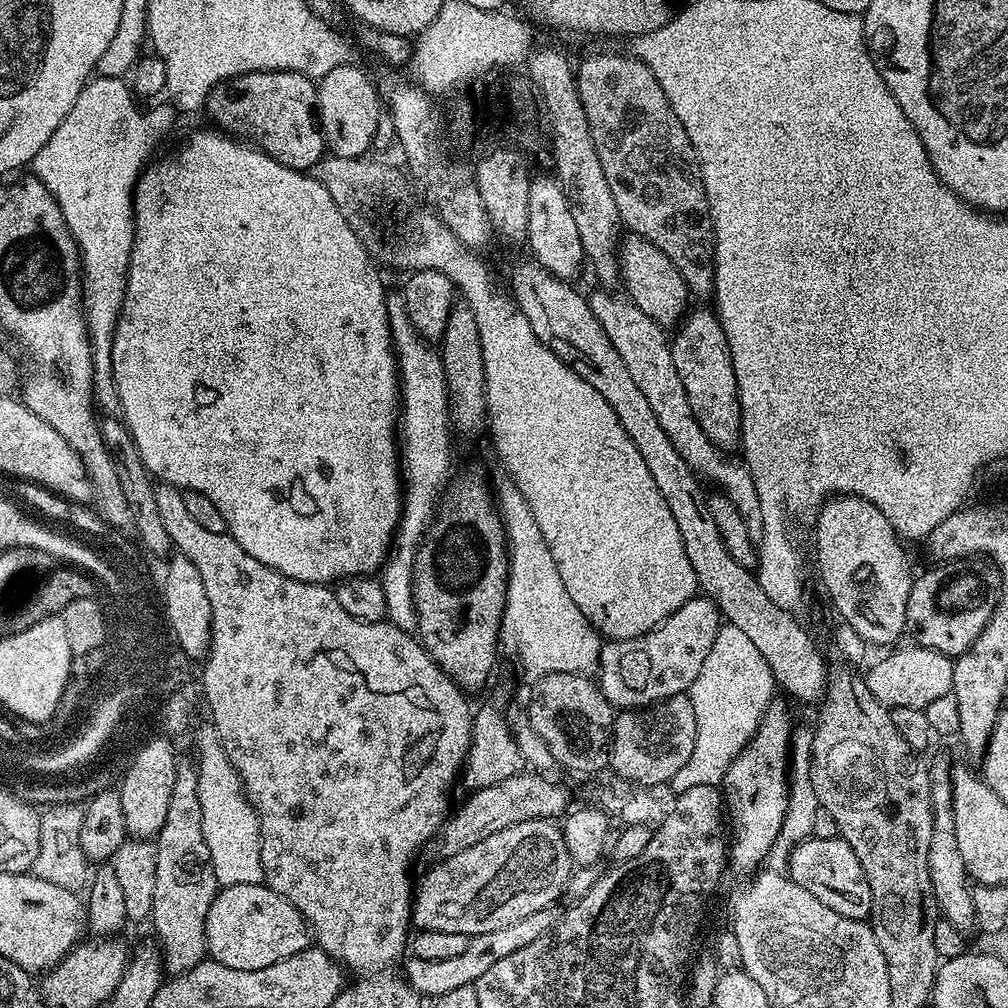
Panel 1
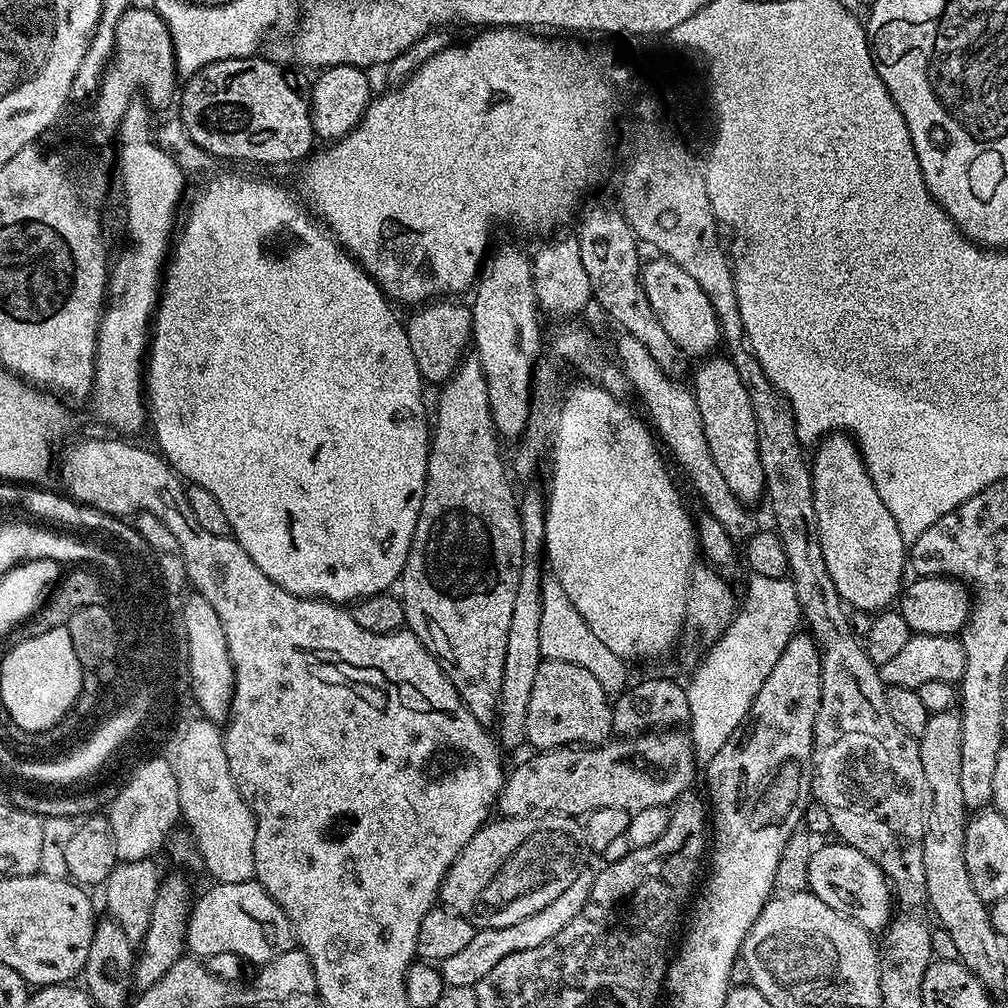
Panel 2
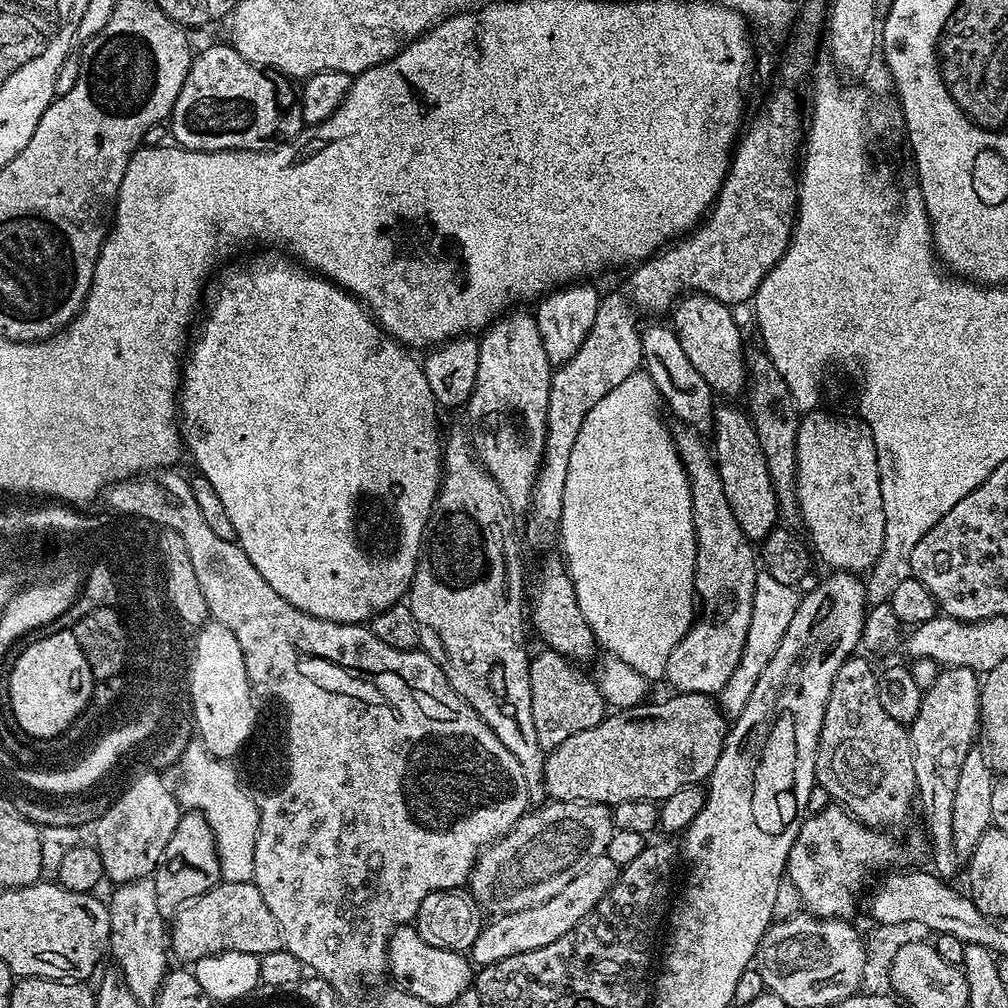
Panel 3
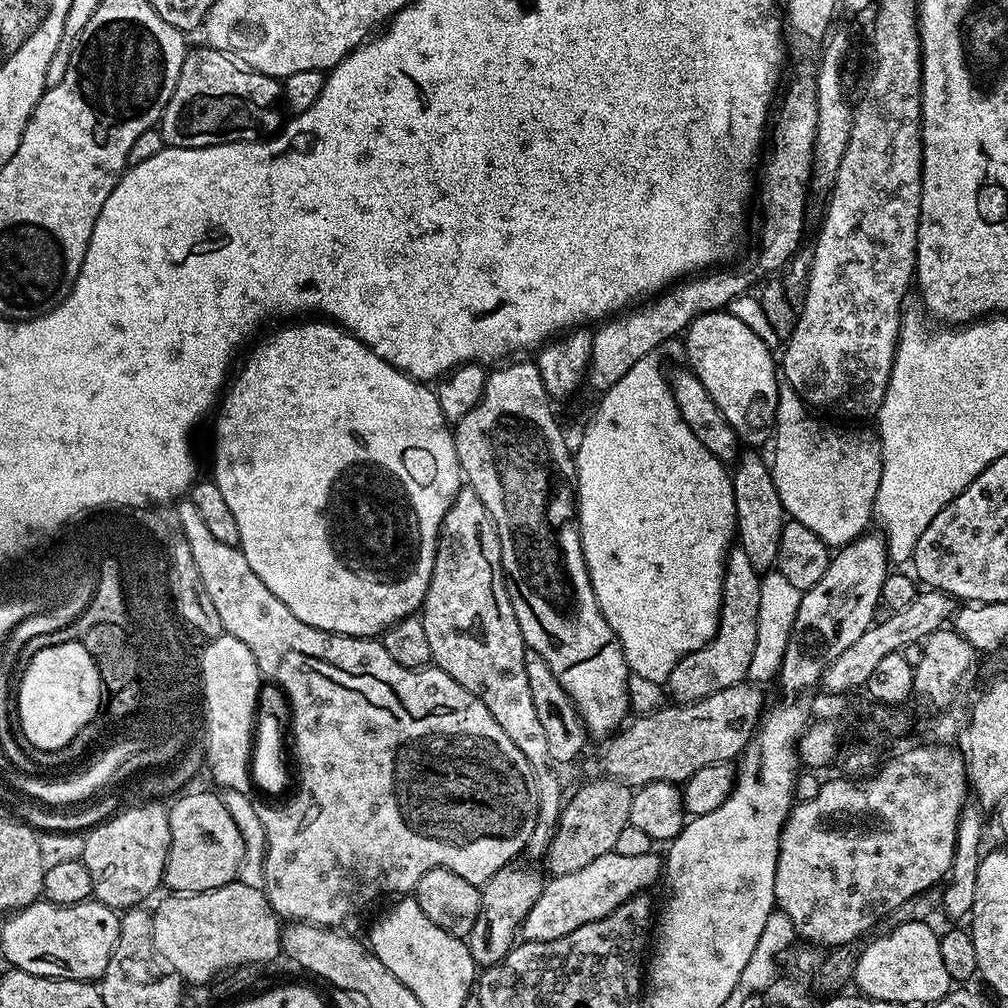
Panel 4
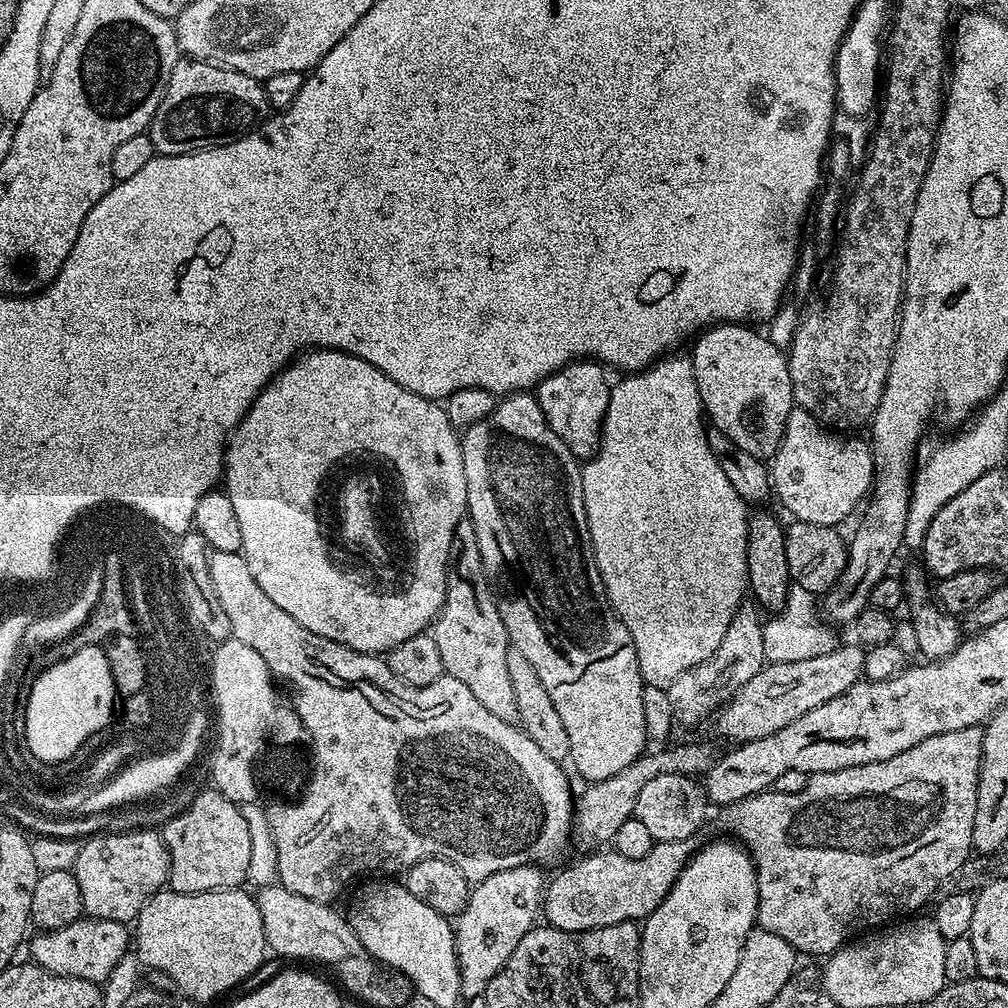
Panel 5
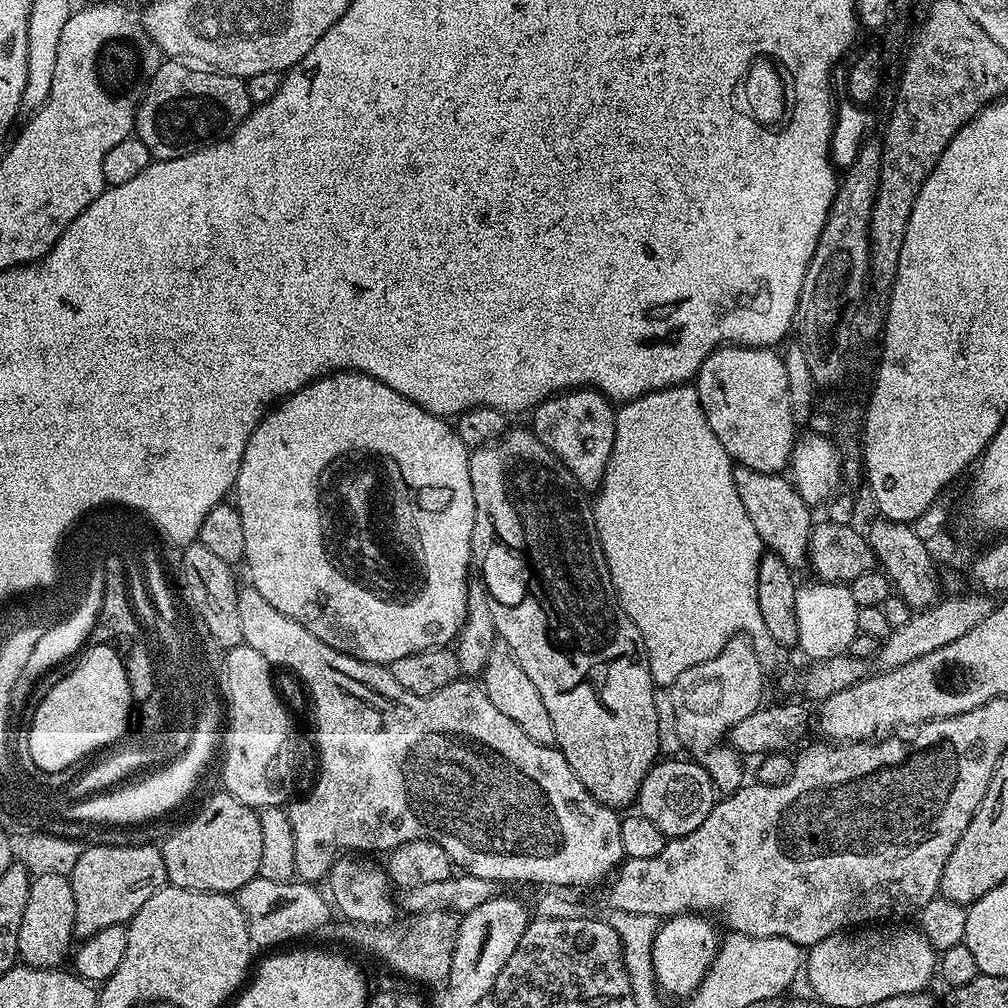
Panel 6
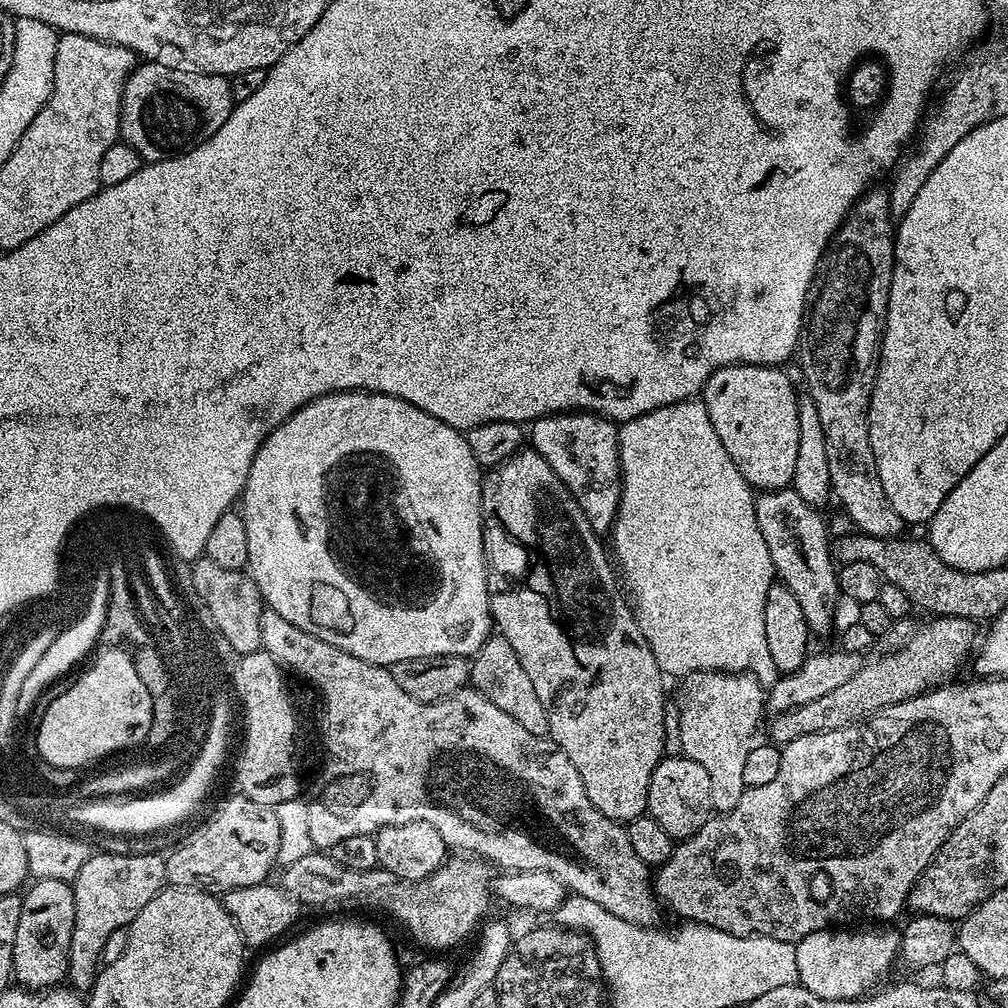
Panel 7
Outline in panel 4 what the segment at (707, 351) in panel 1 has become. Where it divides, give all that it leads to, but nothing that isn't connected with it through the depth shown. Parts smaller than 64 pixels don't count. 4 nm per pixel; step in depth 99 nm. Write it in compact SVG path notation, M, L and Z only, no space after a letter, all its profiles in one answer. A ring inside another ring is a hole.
M748 450L748 453L741 455L735 461L734 471L731 473L732 485L734 486L734 506L736 507L736 531L738 546L750 558L750 566L754 566L756 571L764 574L775 569L778 558L778 542L782 538L786 513L782 502L778 498L778 490L774 490L774 478L771 467L760 456L755 456L755 451Z

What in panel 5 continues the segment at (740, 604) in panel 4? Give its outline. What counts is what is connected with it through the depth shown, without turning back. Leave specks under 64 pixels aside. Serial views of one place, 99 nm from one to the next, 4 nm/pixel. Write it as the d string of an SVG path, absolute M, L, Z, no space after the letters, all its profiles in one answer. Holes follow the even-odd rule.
M745 602L734 614L722 643L706 662L698 662L698 666L690 666L686 674L674 678L674 682L668 687L668 711L673 717L676 716L684 724L700 724L704 719L719 712L720 707L758 670L764 667L766 661L762 650L762 616L757 605L752 602ZM757 612L757 613L756 613Z

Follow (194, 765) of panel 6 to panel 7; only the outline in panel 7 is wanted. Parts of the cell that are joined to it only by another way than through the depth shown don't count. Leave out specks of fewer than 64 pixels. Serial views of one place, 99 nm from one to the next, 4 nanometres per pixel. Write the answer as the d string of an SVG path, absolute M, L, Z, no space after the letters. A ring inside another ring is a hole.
M220 700L220 704L216 704L216 720L212 720L211 736L208 736L203 755L200 755L200 760L196 761L192 772L188 773L187 779L180 784L180 787L149 800L144 798L114 802L103 800L98 805L83 808L78 812L83 815L84 820L89 820L92 824L101 824L121 833L138 833L140 836L144 836L147 832L163 833L164 828L174 827L179 820L186 819L203 802L204 795L207 794L208 787L211 786L212 779L215 778L216 771L219 770L220 763L228 752L228 727L232 724L232 710L234 710L234 700Z

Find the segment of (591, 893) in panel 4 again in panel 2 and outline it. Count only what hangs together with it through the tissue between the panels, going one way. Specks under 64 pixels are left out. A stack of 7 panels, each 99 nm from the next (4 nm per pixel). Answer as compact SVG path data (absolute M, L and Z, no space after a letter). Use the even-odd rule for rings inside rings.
M582 871L578 878L574 878L574 882L570 882L570 886L566 886L566 890L562 890L562 894L558 894L558 898L552 899L547 906L542 906L538 914L530 914L530 918L522 918L522 922L514 922L514 926L477 930L474 938L470 938L470 943L464 949L458 950L458 954L439 961L438 969L444 984L475 986L479 980L486 978L486 974L490 974L490 970L494 970L494 966L498 966L498 962L502 962L502 958L510 958L510 954L518 954L518 950L534 950L534 946L550 942L550 938L560 933L562 926L566 926L566 922L570 922L570 918L574 918L574 914L578 914L582 906L586 906L586 898L590 898L593 879L591 871Z

